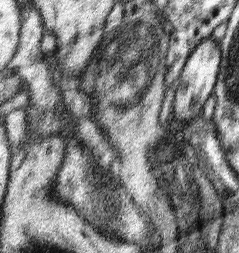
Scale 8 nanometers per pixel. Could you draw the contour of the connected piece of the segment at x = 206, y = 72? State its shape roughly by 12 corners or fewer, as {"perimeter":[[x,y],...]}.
{"perimeter":[[208,36],[177,78],[172,113],[184,130],[213,96],[221,48]]}

